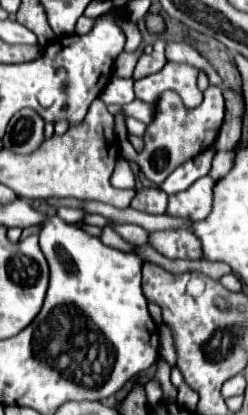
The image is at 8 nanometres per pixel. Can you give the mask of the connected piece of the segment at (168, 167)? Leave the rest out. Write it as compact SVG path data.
M209 85L203 93L203 103L195 109L183 107L183 101L175 95L175 91L165 91L157 101L153 121L147 125L147 131L143 135L145 147L141 153L137 153L135 161L149 181L153 181L155 185L161 185L165 177L169 177L169 173L173 173L181 163L209 149L215 143L221 123L223 123L221 87Z

